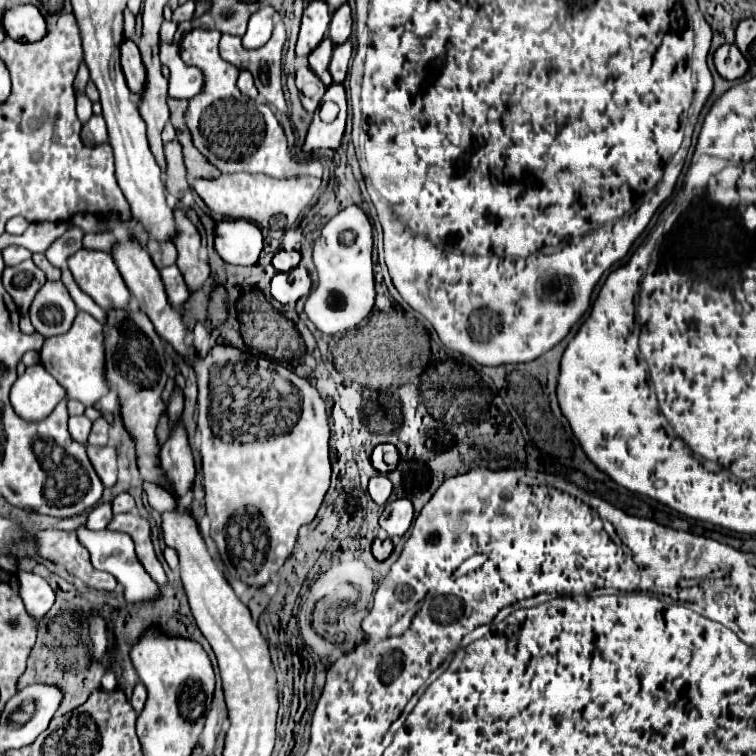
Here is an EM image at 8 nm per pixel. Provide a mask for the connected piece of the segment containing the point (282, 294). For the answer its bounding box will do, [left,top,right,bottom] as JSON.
[271,266,311,302]

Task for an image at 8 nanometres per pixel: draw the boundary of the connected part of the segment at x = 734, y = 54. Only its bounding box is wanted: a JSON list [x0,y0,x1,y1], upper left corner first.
[713,44,749,80]

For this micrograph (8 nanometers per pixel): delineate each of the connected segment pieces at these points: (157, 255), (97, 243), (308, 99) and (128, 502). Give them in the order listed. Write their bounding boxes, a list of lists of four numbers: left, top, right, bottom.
[[147,240,177,270],[83,234,117,252],[295,66,325,114],[113,494,135,514]]

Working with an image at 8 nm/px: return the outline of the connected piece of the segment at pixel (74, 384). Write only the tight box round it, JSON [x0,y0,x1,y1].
[41,312,109,406]

